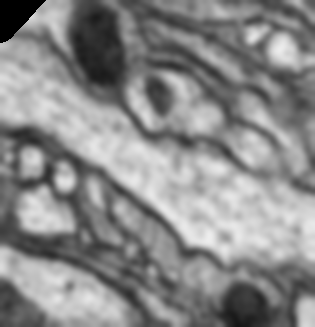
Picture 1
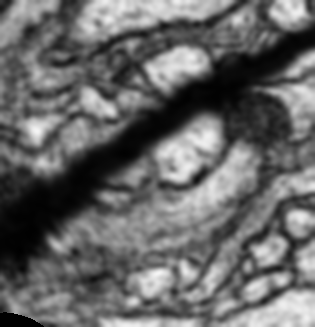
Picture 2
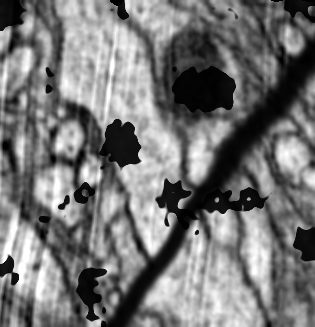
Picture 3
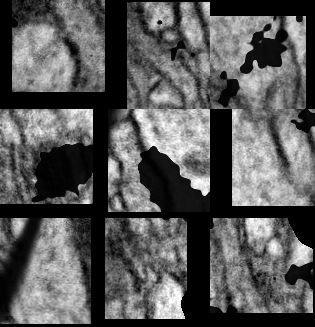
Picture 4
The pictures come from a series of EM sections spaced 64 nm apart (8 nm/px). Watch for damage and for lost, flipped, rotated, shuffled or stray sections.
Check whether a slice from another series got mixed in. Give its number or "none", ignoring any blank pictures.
none

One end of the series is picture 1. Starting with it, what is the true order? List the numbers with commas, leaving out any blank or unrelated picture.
1, 3, 4, 2

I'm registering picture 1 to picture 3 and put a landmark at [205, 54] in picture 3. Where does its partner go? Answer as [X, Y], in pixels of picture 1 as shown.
[100, 15]

